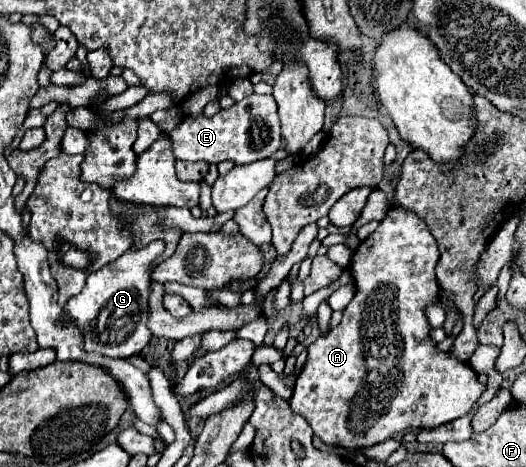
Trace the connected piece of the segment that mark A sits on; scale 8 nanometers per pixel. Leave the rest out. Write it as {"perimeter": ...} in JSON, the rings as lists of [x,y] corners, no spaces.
{"perimeter":[[[387,211],[385,219],[379,223],[379,227],[365,241],[361,241],[361,245],[353,251],[349,271],[351,271],[353,283],[355,283],[355,297],[345,307],[341,323],[337,327],[333,327],[327,335],[319,337],[315,343],[309,345],[305,367],[299,373],[297,381],[295,381],[295,391],[293,391],[293,397],[291,397],[293,413],[301,415],[325,445],[337,445],[337,447],[345,447],[345,449],[363,449],[363,447],[367,449],[367,447],[373,447],[375,443],[381,443],[381,441],[385,441],[385,439],[389,439],[389,437],[393,437],[393,435],[397,435],[405,429],[415,429],[415,427],[433,429],[433,427],[439,427],[443,423],[449,423],[453,419],[459,419],[459,417],[467,415],[471,411],[471,407],[475,405],[475,401],[479,399],[479,395],[485,391],[485,385],[479,383],[479,379],[477,379],[475,371],[471,369],[471,365],[465,363],[465,361],[459,361],[449,351],[439,351],[437,343],[429,335],[431,325],[427,321],[425,311],[427,311],[427,305],[437,303],[439,295],[441,295],[441,285],[439,285],[437,275],[435,275],[437,261],[439,261],[437,243],[433,239],[433,235],[429,233],[427,225],[413,211]]]}

